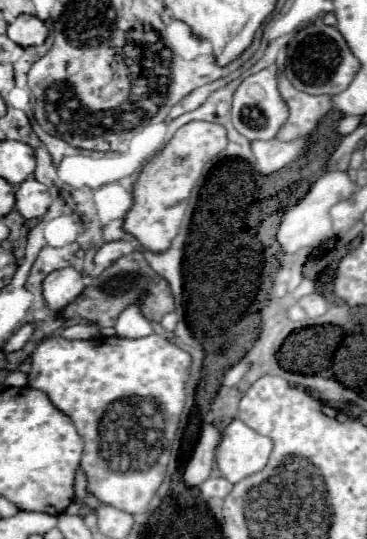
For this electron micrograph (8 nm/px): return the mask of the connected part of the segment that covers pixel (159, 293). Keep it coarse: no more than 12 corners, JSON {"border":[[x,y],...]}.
{"border":[[140,251],[104,269],[58,317],[112,327],[148,289],[146,317],[174,311]]}

